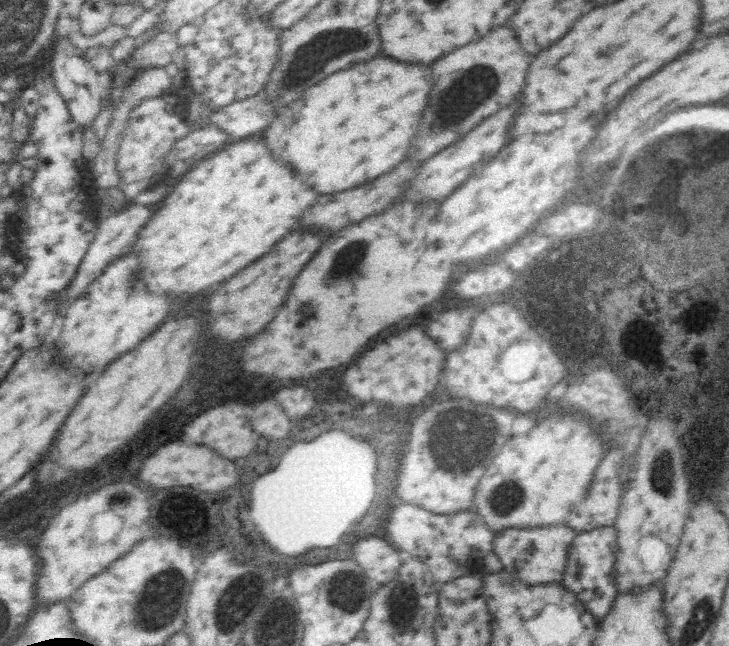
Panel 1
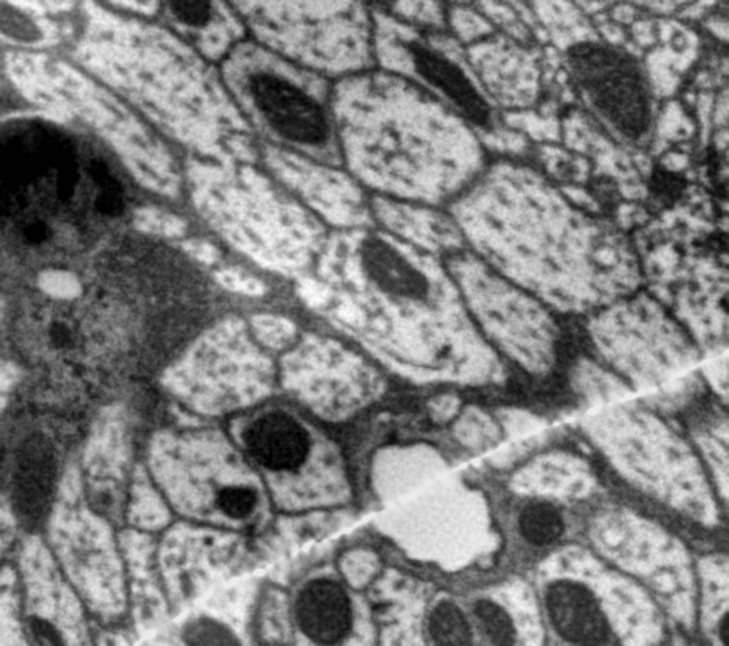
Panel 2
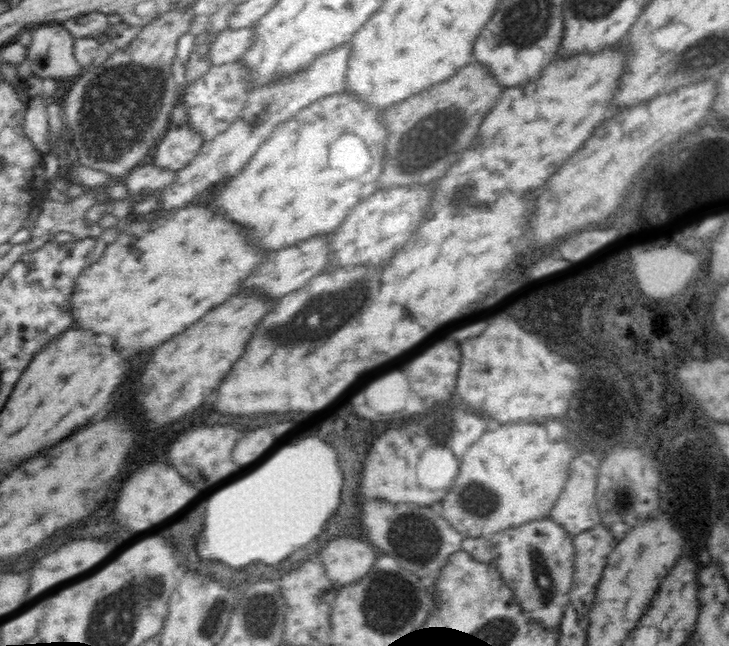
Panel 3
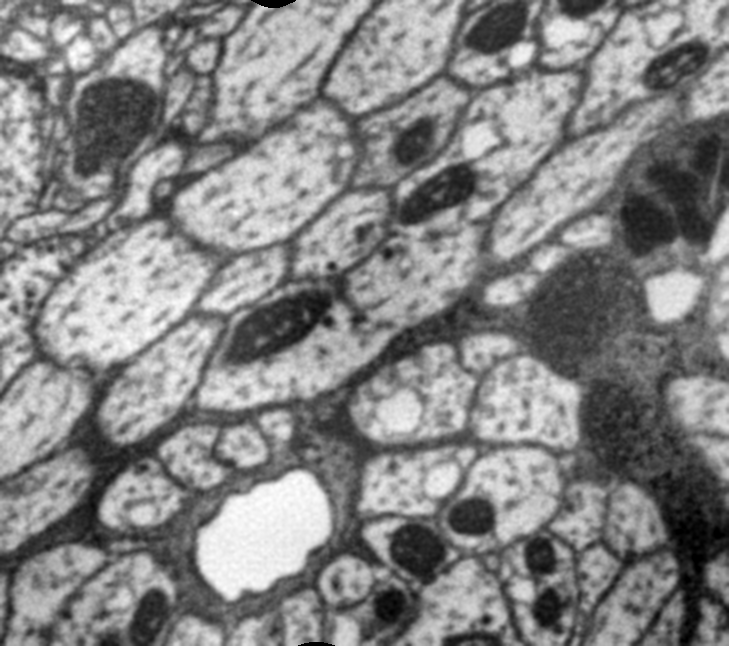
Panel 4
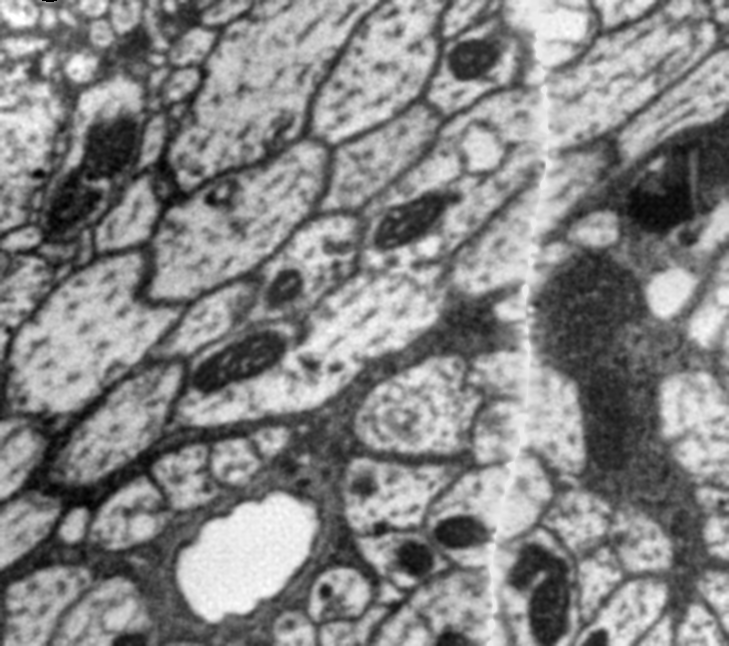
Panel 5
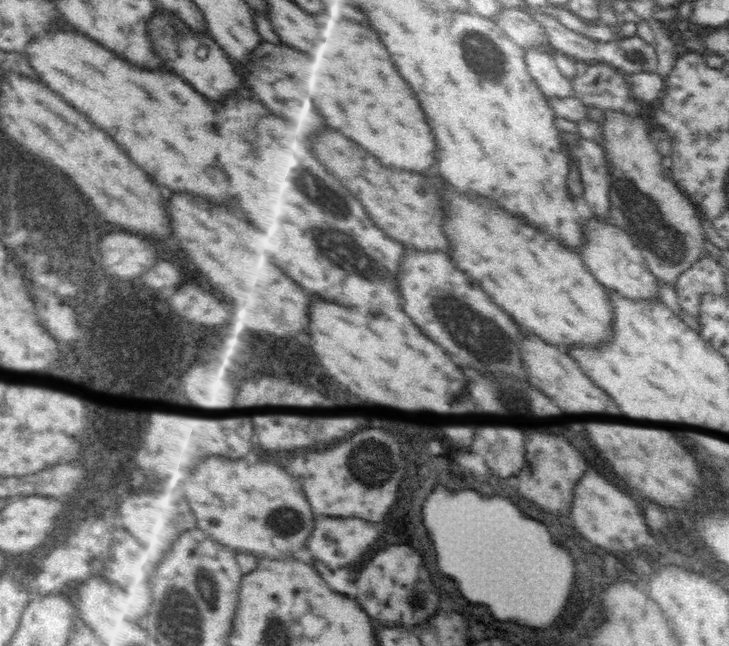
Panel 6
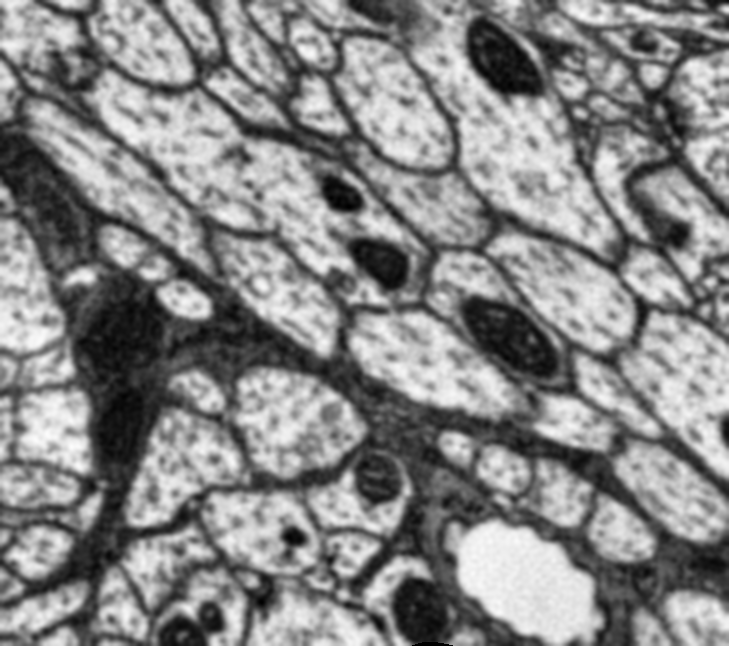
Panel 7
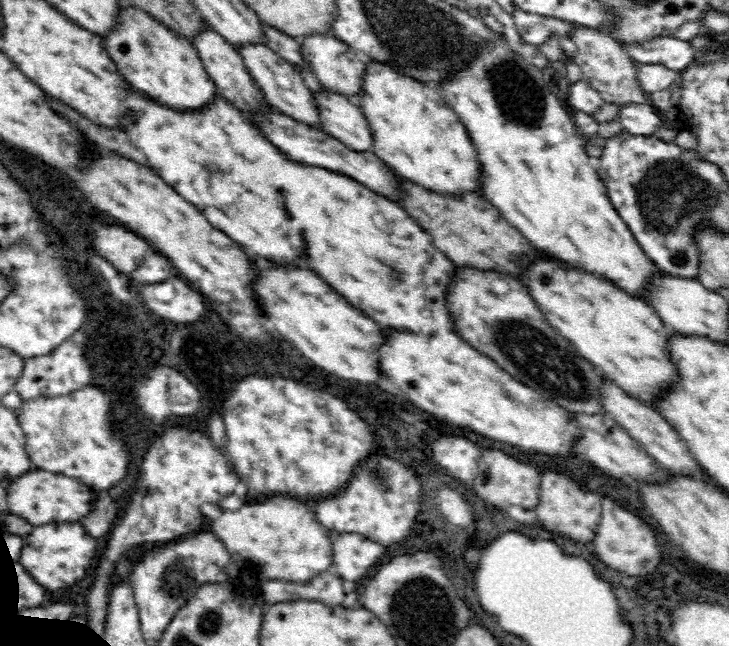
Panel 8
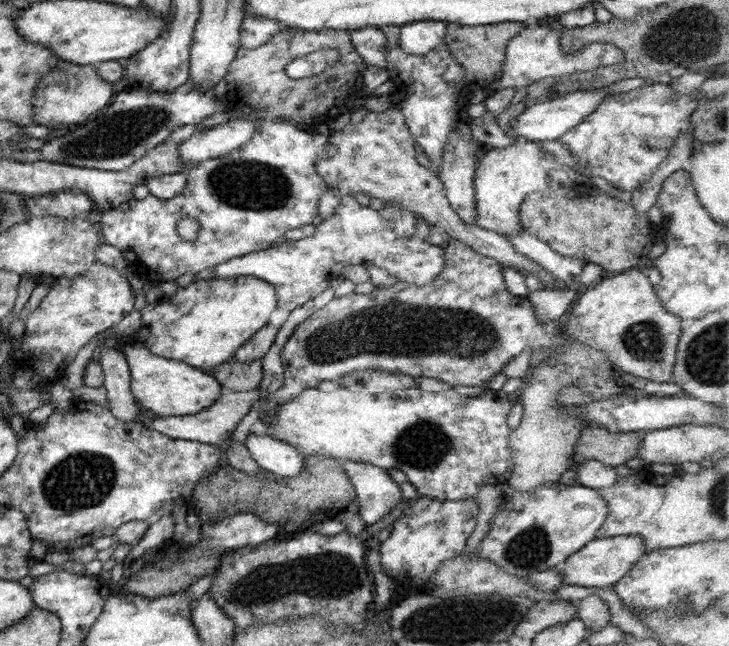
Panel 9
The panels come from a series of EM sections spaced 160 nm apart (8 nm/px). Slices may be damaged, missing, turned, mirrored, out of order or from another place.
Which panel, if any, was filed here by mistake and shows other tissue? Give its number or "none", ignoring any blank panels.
9

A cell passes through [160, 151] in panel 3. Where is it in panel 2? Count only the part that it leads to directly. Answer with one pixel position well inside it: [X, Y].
[541, 123]

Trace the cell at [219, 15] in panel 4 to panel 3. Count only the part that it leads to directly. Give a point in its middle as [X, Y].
[246, 15]

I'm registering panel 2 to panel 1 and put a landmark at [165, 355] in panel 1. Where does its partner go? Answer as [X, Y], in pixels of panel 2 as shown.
[568, 352]

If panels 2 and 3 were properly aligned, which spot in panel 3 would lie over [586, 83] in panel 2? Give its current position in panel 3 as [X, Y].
[149, 90]

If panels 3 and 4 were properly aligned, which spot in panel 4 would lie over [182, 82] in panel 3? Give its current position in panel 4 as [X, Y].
[180, 78]

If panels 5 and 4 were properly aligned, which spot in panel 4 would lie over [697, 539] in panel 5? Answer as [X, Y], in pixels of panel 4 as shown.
[696, 546]

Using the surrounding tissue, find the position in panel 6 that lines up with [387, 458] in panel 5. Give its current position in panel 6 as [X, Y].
[340, 438]

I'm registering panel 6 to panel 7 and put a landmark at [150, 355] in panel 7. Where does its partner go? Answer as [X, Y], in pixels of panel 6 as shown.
[150, 368]

